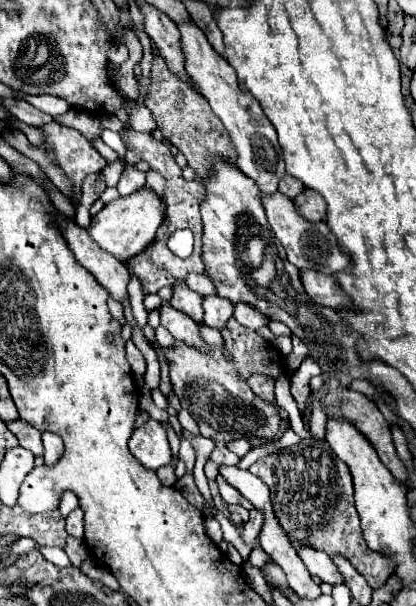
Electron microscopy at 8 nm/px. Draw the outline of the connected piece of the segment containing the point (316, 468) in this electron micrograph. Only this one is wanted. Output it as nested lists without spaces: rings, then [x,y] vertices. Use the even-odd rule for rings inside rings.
[[[301,440],[297,446],[283,448],[267,458],[257,460],[249,472],[259,476],[271,490],[271,504],[277,522],[297,548],[311,546],[333,554],[341,552],[353,568],[365,576],[371,588],[381,588],[395,572],[395,560],[381,552],[371,552],[363,540],[359,516],[353,502],[353,482],[349,468],[329,448],[325,440]]]

